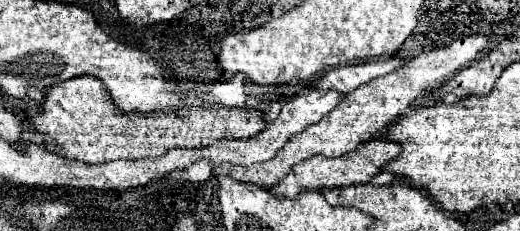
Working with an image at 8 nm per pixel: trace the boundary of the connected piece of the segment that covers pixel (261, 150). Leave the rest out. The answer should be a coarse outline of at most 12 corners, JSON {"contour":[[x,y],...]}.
{"contour":[[308,90],[290,98],[278,118],[246,140],[174,148],[186,166],[264,164],[294,134],[316,124],[342,94]]}

